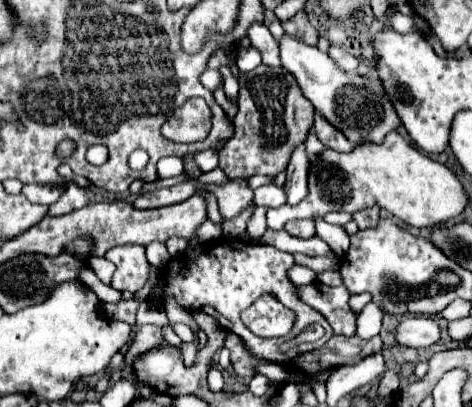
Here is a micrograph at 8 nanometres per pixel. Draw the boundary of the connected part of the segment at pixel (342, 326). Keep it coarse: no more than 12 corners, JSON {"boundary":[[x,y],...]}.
{"boundary":[[323,282],[299,286],[305,304],[321,312],[335,334],[353,336],[357,314],[349,290]]}

